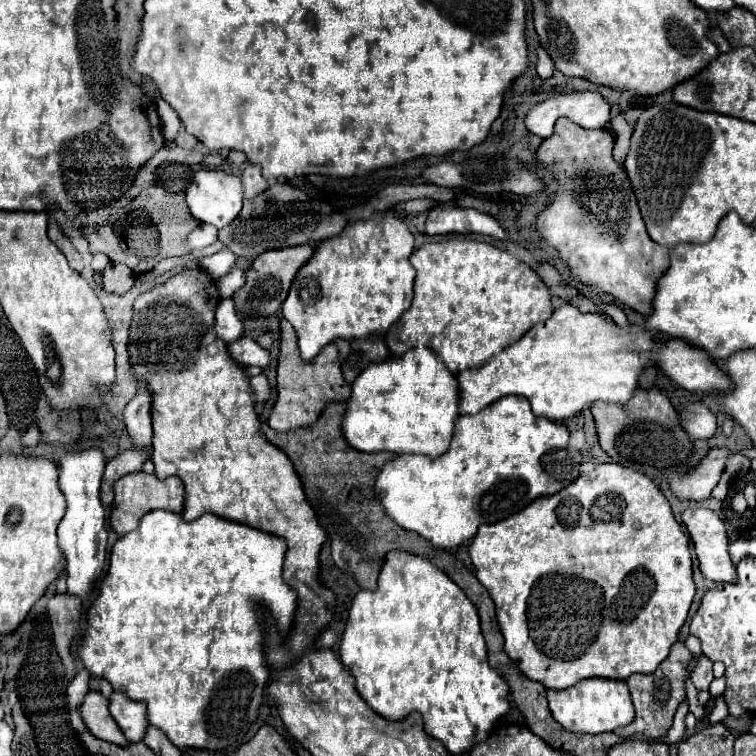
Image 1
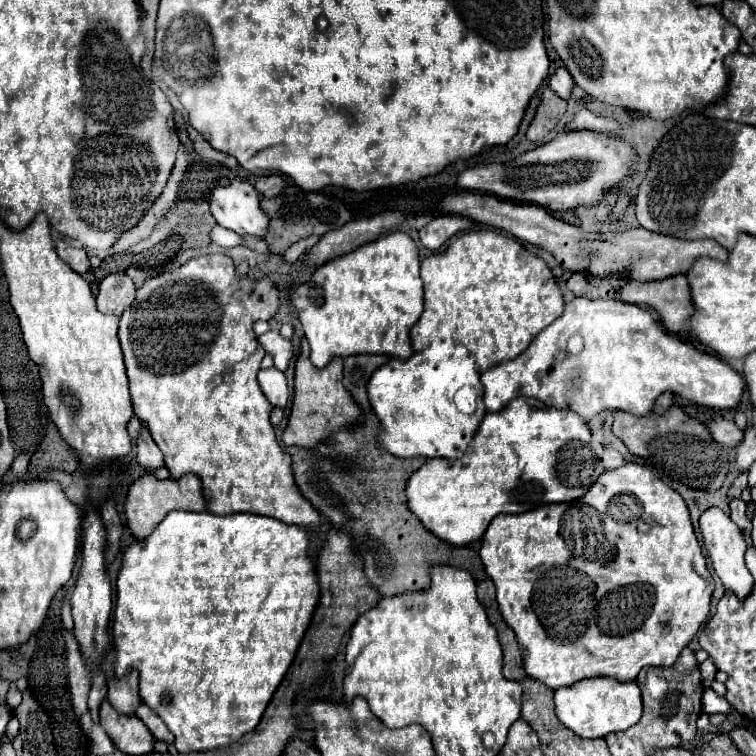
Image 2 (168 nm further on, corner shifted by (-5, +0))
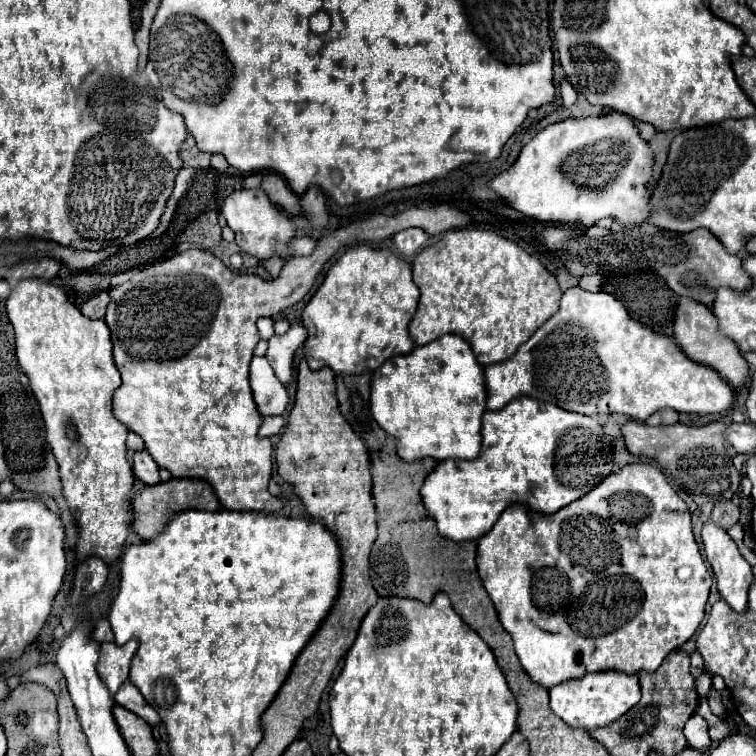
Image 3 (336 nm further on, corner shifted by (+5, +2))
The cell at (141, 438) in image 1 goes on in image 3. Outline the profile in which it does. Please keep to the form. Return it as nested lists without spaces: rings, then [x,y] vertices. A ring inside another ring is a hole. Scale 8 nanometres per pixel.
[[[146,451],[134,453],[134,465],[132,467],[134,467],[136,479],[140,479],[144,485],[158,485],[160,483],[158,465],[150,457],[150,453],[146,453]]]

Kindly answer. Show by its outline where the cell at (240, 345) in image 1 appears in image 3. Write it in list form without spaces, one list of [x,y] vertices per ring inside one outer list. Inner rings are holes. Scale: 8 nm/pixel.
[[[296,323],[292,325],[284,335],[274,335],[268,343],[268,353],[266,359],[272,365],[278,381],[282,385],[290,385],[292,383],[292,375],[294,375],[294,355],[298,351],[298,347],[304,345],[308,337],[308,331],[304,325]]]

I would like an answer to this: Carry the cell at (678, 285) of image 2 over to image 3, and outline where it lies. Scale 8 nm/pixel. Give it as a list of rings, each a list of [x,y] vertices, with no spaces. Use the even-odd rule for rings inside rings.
[[[680,297],[680,303],[676,309],[676,319],[674,319],[674,337],[676,337],[676,343],[680,345],[680,349],[690,359],[716,369],[720,373],[720,377],[726,379],[736,391],[746,389],[748,361],[742,357],[742,353],[738,351],[734,341],[730,341],[730,337],[722,337],[722,333],[718,333],[718,321],[706,305],[692,301],[688,297]]]

